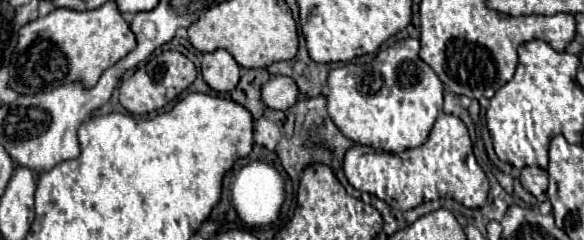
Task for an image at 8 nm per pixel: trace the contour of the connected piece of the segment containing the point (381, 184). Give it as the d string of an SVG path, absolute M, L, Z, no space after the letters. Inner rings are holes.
M439 115L429 141L417 149L385 153L367 145L355 145L347 151L343 169L355 189L373 193L399 211L409 211L441 197L451 197L465 207L483 207L489 195L489 181L475 161L467 127L455 115Z

